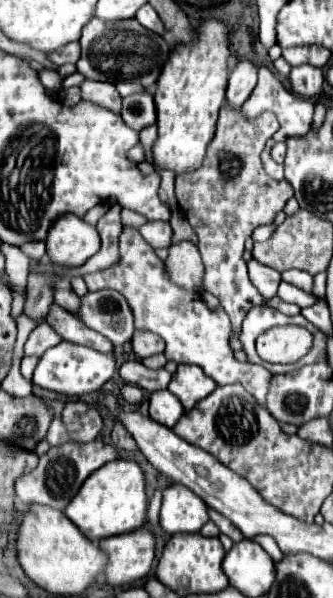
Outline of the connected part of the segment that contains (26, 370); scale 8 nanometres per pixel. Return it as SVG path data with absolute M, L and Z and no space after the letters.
M24 356L21 365L20 371L23 377L28 380L32 379L32 375L36 365L38 364L39 358L35 356Z

